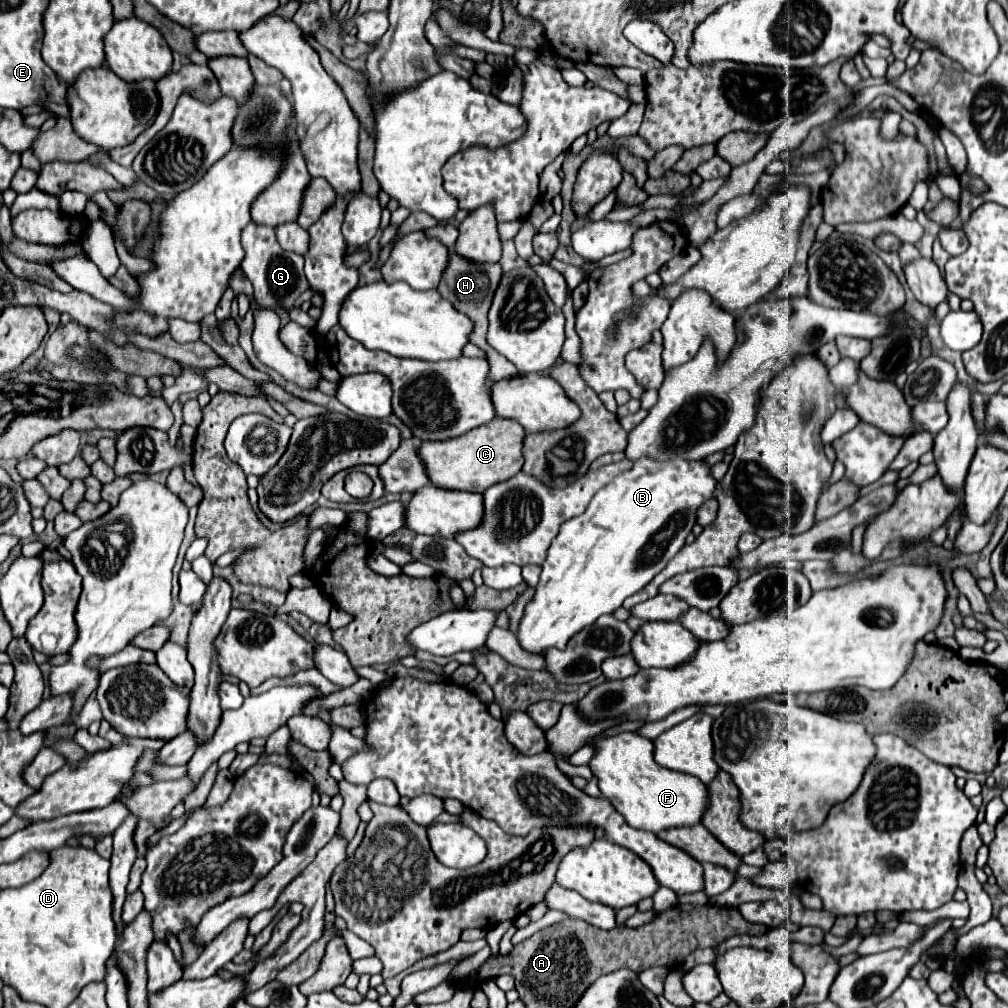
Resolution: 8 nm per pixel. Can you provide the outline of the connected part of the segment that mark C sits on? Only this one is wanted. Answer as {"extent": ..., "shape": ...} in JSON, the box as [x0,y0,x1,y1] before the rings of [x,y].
{"extent":[419,417,527,493],"shape":[[[495,417],[493,421],[489,421],[487,425],[481,425],[477,429],[471,429],[467,433],[463,433],[461,437],[455,439],[447,439],[447,441],[425,441],[423,449],[419,449],[419,453],[423,453],[423,461],[427,461],[427,473],[431,473],[431,481],[435,481],[435,485],[447,485],[447,489],[467,489],[473,493],[483,493],[487,487],[511,479],[513,475],[517,475],[523,467],[523,439],[525,439],[527,431],[523,425],[519,425],[513,419],[503,419],[503,417]]]}

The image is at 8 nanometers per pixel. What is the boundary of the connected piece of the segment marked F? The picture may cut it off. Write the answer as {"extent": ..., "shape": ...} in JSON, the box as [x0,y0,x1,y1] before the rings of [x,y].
{"extent":[589,731,707,833],"shape":[[[623,731],[613,737],[595,739],[593,747],[595,755],[589,761],[589,769],[597,777],[601,795],[623,815],[627,825],[659,833],[671,827],[691,827],[701,823],[703,809],[707,809],[707,787],[693,775],[657,765],[651,739]]]}

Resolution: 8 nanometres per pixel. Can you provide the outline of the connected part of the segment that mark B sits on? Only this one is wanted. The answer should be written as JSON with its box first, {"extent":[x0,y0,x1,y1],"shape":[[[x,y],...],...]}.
{"extent":[515,457,717,655],"shape":[[[643,457],[643,461],[637,461],[631,471],[619,473],[619,477],[615,477],[615,481],[611,481],[609,485],[605,485],[603,491],[599,491],[599,493],[591,499],[591,503],[589,503],[589,507],[587,507],[585,513],[581,513],[579,517],[569,519],[569,521],[565,521],[565,523],[561,525],[561,531],[559,531],[559,535],[555,537],[555,541],[551,543],[549,553],[547,553],[547,559],[543,561],[543,571],[541,571],[539,583],[537,583],[537,587],[535,587],[535,595],[533,595],[533,599],[527,603],[527,607],[525,607],[525,611],[523,611],[523,617],[521,617],[521,621],[519,621],[519,627],[517,627],[517,631],[515,631],[515,637],[517,637],[519,645],[521,645],[525,651],[533,653],[533,655],[543,655],[543,653],[545,653],[547,649],[551,649],[551,647],[565,649],[565,645],[569,643],[569,639],[571,639],[575,633],[579,633],[579,631],[585,629],[587,625],[593,625],[601,615],[613,615],[613,613],[623,605],[623,601],[625,601],[627,597],[631,597],[633,593],[639,593],[645,585],[649,585],[651,579],[679,553],[679,549],[685,545],[685,537],[691,533],[691,527],[693,527],[693,523],[695,523],[695,513],[697,513],[699,505],[701,505],[703,501],[707,501],[709,497],[713,497],[715,485],[717,485],[717,481],[711,477],[709,467],[703,465],[701,461],[663,461],[663,463],[661,463],[661,461],[647,461],[647,459]]]}

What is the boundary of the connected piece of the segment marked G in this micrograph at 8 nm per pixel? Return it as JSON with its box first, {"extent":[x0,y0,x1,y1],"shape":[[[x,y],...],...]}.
{"extent":[241,223,309,307],"shape":[[[249,223],[243,229],[243,247],[245,247],[245,259],[241,263],[241,269],[245,277],[253,283],[255,299],[265,307],[289,307],[303,291],[309,289],[307,277],[303,273],[303,257],[291,251],[285,251],[279,247],[275,229],[267,225]]]}

